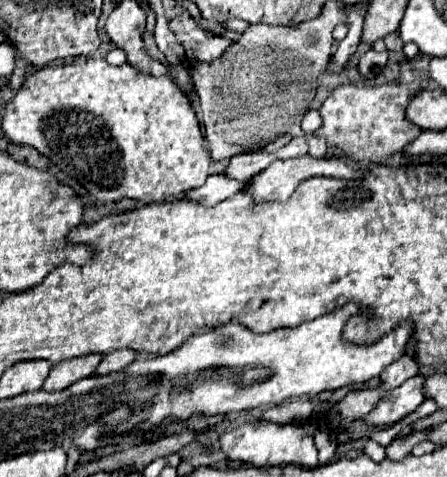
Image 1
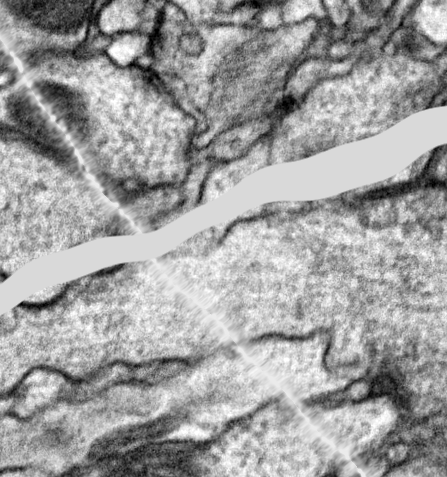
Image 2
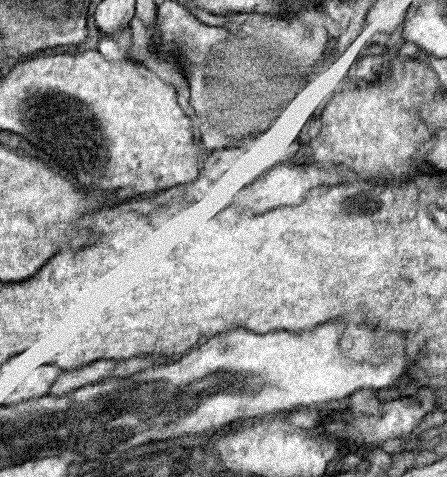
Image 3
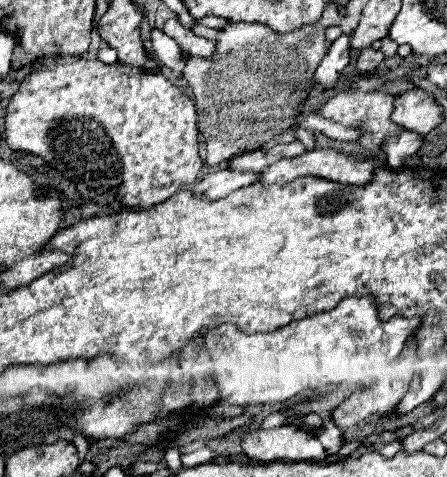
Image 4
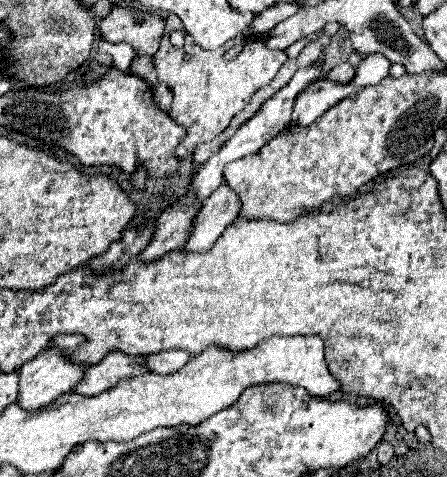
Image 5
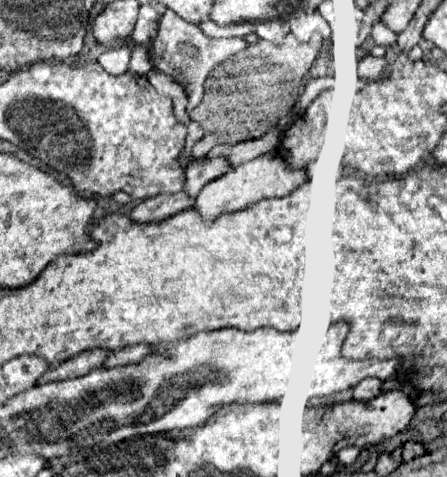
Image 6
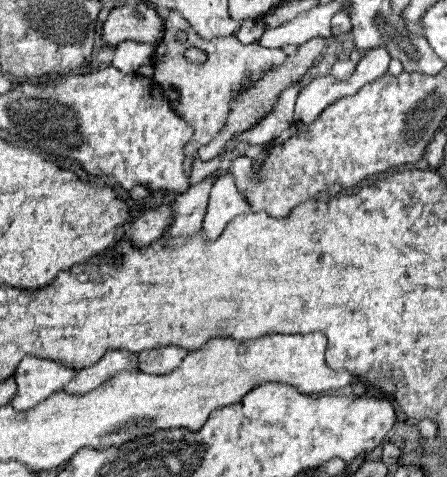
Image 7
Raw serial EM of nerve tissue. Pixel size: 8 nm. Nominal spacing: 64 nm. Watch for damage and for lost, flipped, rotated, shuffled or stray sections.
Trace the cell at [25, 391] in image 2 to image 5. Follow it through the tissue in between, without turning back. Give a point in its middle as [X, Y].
[49, 376]

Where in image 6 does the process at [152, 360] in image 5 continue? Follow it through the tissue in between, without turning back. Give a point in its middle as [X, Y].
[128, 354]

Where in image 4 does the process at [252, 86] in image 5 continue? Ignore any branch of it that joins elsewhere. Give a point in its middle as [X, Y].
[193, 46]

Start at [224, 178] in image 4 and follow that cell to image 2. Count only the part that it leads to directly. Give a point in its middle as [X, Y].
[155, 203]

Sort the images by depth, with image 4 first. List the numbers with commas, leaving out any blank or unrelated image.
4, 1, 3, 6, 2, 7, 5

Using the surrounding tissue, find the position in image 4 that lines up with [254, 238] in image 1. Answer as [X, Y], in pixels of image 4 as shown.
[247, 239]

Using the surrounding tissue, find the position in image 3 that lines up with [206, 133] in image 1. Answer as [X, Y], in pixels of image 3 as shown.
[198, 124]

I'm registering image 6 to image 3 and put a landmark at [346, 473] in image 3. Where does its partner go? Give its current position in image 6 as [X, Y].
[345, 464]

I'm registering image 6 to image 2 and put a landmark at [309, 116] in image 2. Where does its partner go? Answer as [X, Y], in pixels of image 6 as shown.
[310, 138]

